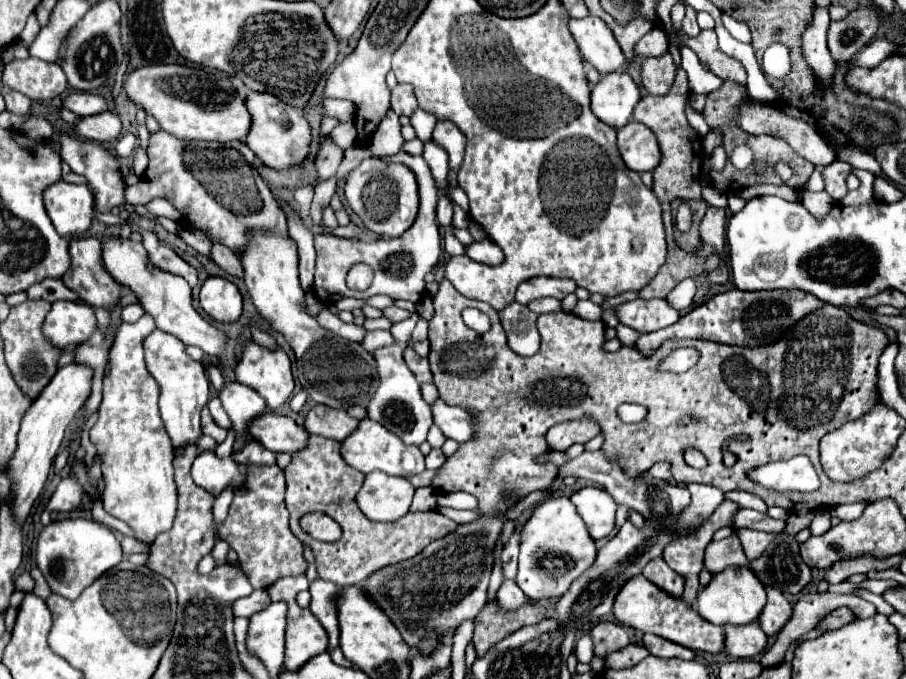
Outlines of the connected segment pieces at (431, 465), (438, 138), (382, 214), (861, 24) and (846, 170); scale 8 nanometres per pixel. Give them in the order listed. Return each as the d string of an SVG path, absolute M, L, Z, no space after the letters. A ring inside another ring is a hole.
M432 449L426 455L426 469L440 469L444 461L446 461L446 455L442 453L442 449Z
M438 119L432 137L438 145L442 145L448 151L448 155L450 155L450 185L456 185L456 171L458 171L458 167L462 163L462 157L464 157L466 137L448 119Z
M364 159L348 177L344 187L348 205L364 221L366 229L374 233L386 233L390 237L400 237L412 227L418 215L418 183L414 173L406 165L386 163L382 159Z
M860 5L842 21L832 21L828 29L828 47L834 61L850 61L870 43L882 23L874 5Z
M834 161L832 165L822 169L822 177L824 177L824 183L826 183L824 191L834 201L840 201L848 193L846 177L850 175L850 171L854 171L854 167L850 163L844 163L844 161Z

